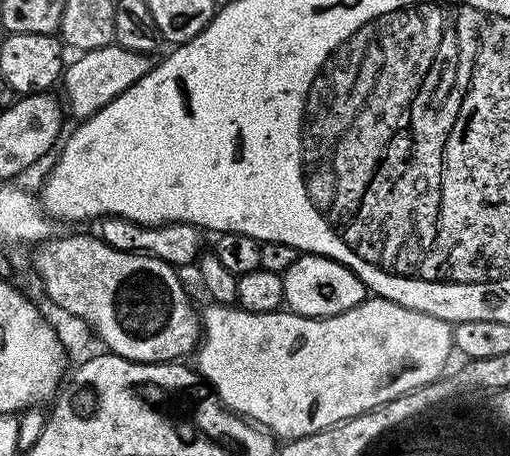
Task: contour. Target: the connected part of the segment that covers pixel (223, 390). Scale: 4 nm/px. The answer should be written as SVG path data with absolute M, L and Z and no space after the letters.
M369 296L354 308L329 318L307 318L301 314L291 312L255 314L249 310L233 308L228 304L208 304L208 307L202 310L202 337L194 354L194 359L196 358L194 366L201 379L216 391L221 402L229 410L233 410L240 417L246 418L249 422L267 430L269 434L277 439L287 440L289 438L310 436L310 432L318 432L322 428L333 426L342 420L358 416L362 412L366 412L375 406L386 404L414 388L436 381L437 378L445 373L446 367L444 365L447 364L448 357L453 357L453 354L452 326L449 323L442 321L441 318L430 316L426 312L418 312L417 310L406 308L402 304L394 304L385 298Z

